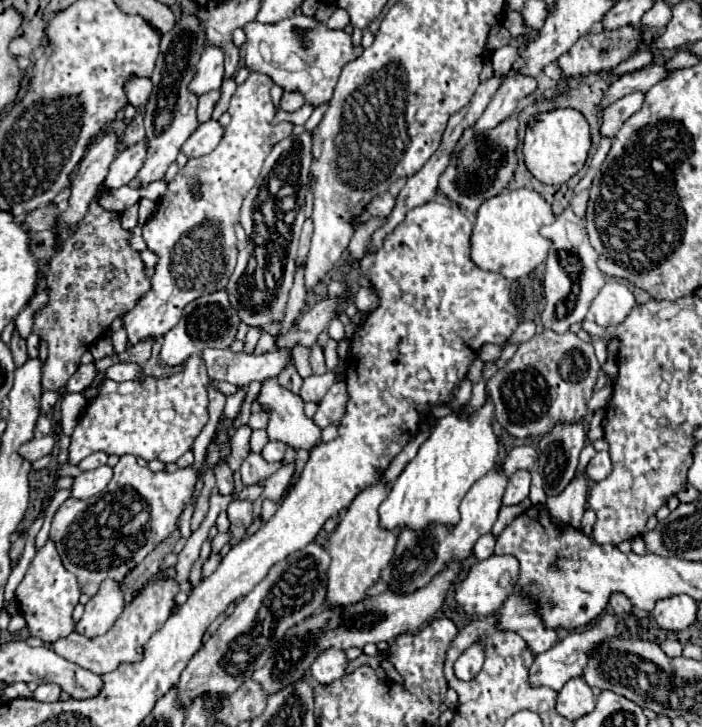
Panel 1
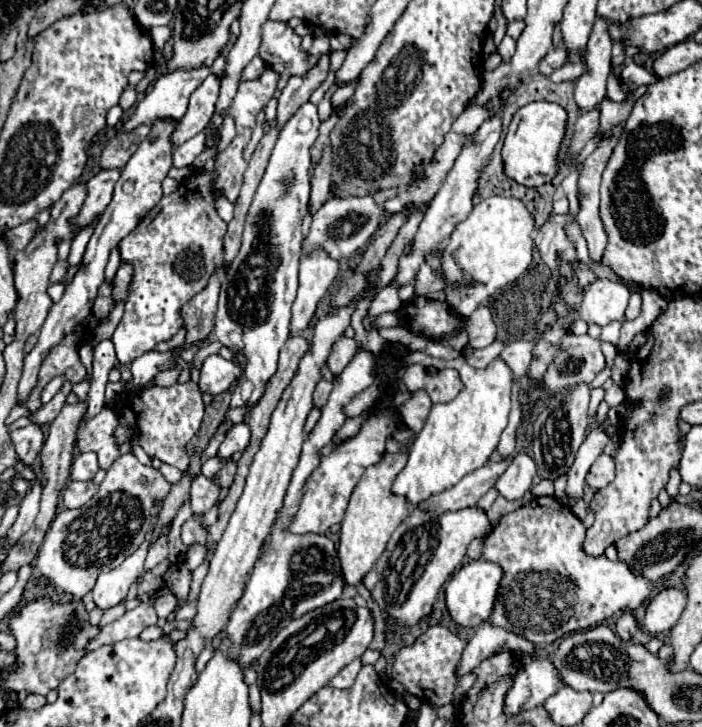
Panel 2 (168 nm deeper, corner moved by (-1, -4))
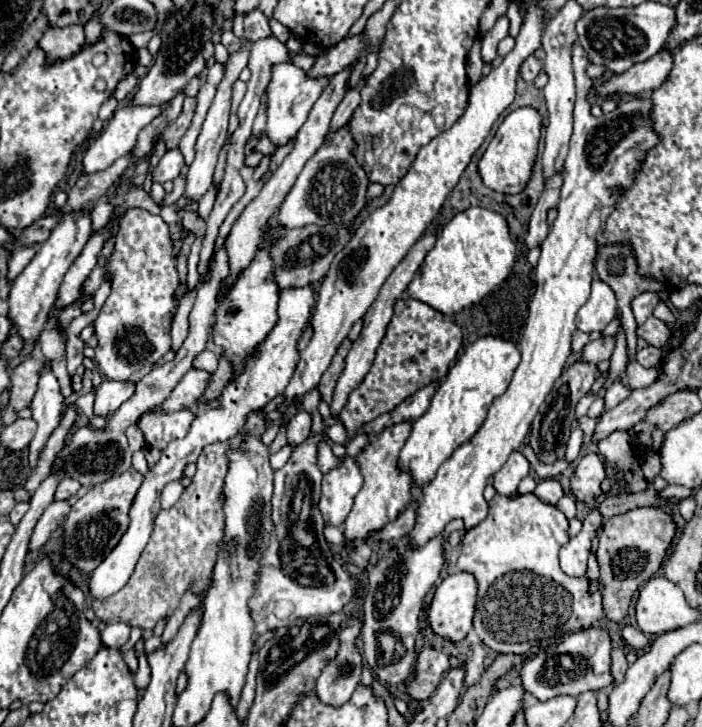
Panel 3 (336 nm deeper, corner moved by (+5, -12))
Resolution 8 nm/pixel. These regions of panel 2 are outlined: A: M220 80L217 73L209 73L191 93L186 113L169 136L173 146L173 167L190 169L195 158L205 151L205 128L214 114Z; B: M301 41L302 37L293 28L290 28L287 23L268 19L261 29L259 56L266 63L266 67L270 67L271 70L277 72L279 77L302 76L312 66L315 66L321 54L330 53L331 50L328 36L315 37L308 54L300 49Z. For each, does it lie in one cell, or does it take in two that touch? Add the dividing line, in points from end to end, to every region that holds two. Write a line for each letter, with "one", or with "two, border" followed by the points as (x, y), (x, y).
A: two, border (204, 131), (196, 133), (173, 148)
B: one

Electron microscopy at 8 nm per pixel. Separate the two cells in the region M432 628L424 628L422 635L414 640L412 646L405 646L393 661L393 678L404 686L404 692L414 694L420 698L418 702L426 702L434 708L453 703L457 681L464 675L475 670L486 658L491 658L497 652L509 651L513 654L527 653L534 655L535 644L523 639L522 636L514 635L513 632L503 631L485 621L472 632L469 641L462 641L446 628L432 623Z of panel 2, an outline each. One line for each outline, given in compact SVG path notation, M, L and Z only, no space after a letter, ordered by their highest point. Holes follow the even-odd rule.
M485 621L472 632L469 641L466 642L464 652L456 666L456 679L475 670L486 658L491 658L497 652L509 651L513 654L527 653L534 655L535 644L514 635L513 632L503 631Z
M432 623L432 628L424 628L422 635L414 640L412 646L405 646L393 661L393 678L404 686L404 692L414 694L420 698L418 702L426 702L434 708L453 703L455 687L457 685L456 666L464 652L466 641L462 641L446 628L436 623Z

